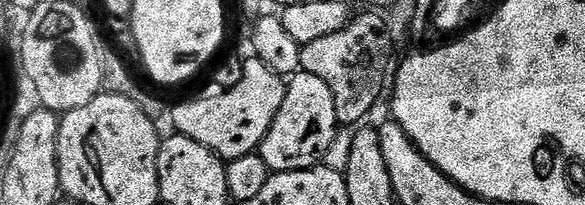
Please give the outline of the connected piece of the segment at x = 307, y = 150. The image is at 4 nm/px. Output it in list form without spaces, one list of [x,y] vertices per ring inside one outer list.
[[[301,70],[290,77],[287,85],[286,98],[282,98],[278,118],[274,118],[258,149],[258,155],[272,174],[317,167],[330,150],[338,129],[334,94],[330,94],[330,86],[326,86],[322,78],[314,78],[314,74]]]

